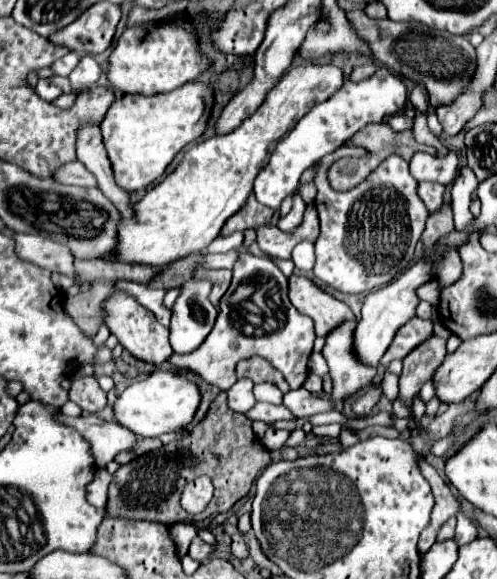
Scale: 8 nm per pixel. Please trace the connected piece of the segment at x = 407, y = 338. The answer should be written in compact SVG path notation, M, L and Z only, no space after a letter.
M415 316L411 322L407 322L403 328L399 328L393 344L383 354L381 364L389 366L393 360L403 360L413 348L417 348L431 336L433 336L433 324Z

